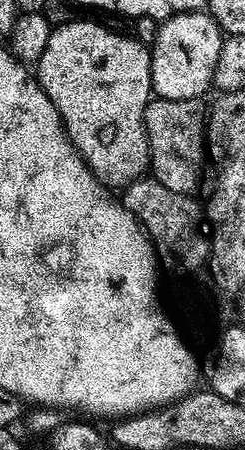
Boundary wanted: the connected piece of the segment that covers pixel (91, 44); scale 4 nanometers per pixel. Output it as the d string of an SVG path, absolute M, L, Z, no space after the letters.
M75 17L71 22L60 23L52 30L45 51L37 62L39 84L49 101L53 101L58 109L71 142L83 155L83 160L90 165L100 183L107 184L111 189L125 189L130 183L144 178L151 165L147 126L143 120L147 104L153 98L151 53L148 44L127 35L118 35L99 23Z

